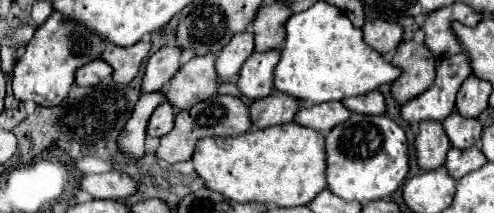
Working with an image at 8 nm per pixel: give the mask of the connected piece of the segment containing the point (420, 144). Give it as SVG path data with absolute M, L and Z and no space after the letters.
M434 120L420 124L420 132L414 140L414 150L416 150L416 162L422 170L438 170L444 160L446 152L450 148L448 136L442 132L440 124L434 124Z

